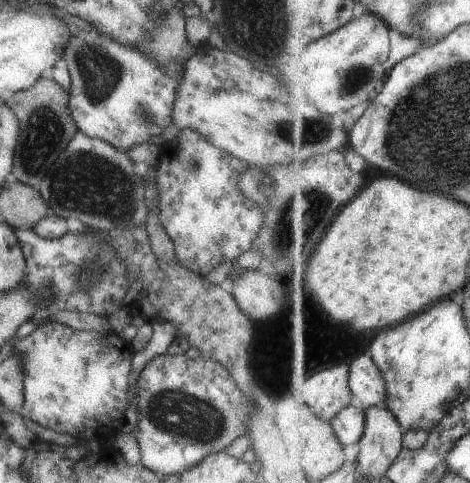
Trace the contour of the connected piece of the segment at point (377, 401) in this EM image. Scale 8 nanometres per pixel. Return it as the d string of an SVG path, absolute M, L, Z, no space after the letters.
M370 356L350 362L349 387L366 409L384 405L388 394L385 376Z

